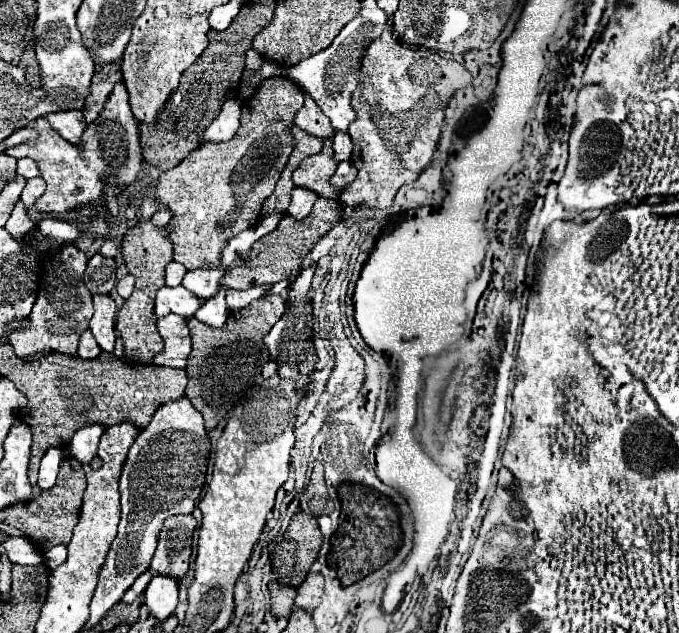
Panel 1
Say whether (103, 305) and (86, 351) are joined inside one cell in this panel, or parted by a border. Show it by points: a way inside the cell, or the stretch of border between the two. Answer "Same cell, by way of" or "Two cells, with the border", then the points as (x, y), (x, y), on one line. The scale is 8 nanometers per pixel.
Two cells, with the border (89, 330), (95, 337), (95, 340), (97, 341), (100, 349), (102, 349), (102, 352)

